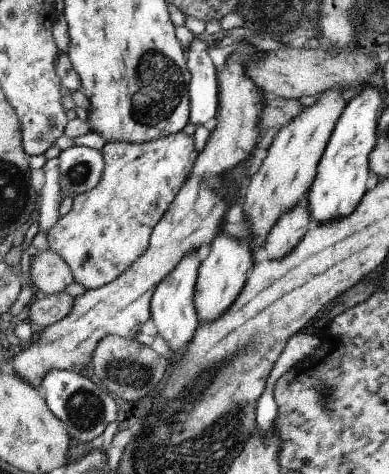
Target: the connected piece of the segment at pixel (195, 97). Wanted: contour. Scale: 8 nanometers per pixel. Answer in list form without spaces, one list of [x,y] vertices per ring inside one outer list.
[[[198,37],[193,38],[186,49],[186,62],[191,74],[189,84],[189,122],[194,126],[209,126],[218,114],[217,70],[208,55],[208,44]]]

